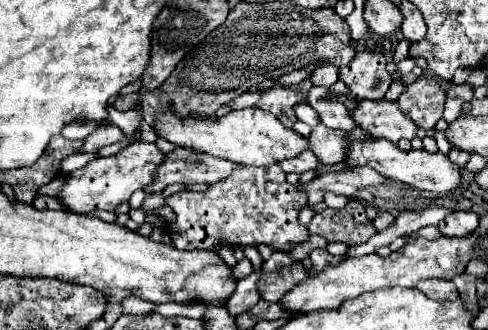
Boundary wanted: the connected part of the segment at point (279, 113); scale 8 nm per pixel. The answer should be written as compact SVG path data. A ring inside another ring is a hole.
M275 85L273 89L261 93L261 99L255 103L255 107L273 113L285 127L293 127L297 121L295 107L299 103L307 103L307 97L303 93L295 91L293 87Z

